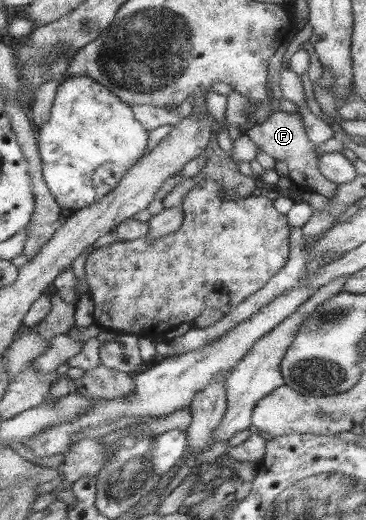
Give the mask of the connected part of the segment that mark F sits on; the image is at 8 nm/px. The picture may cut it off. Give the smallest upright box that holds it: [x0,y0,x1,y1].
[247,112,340,199]

